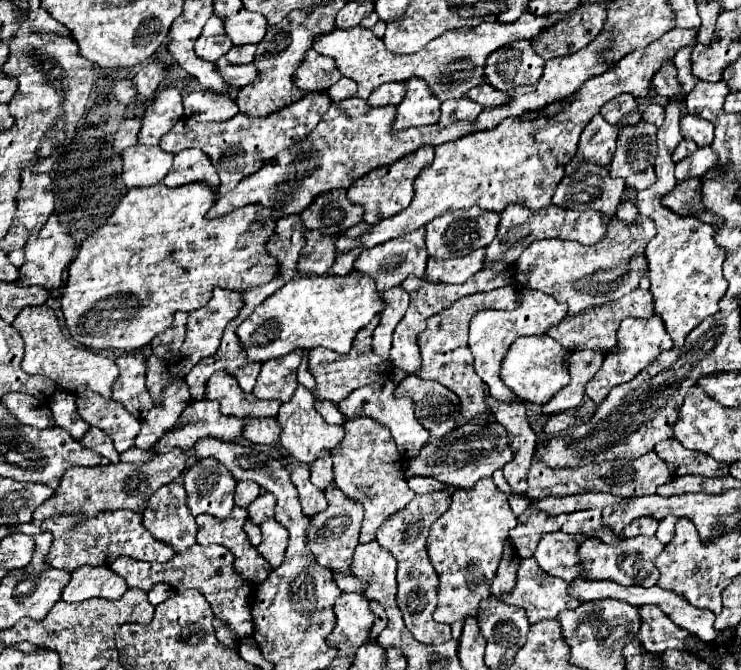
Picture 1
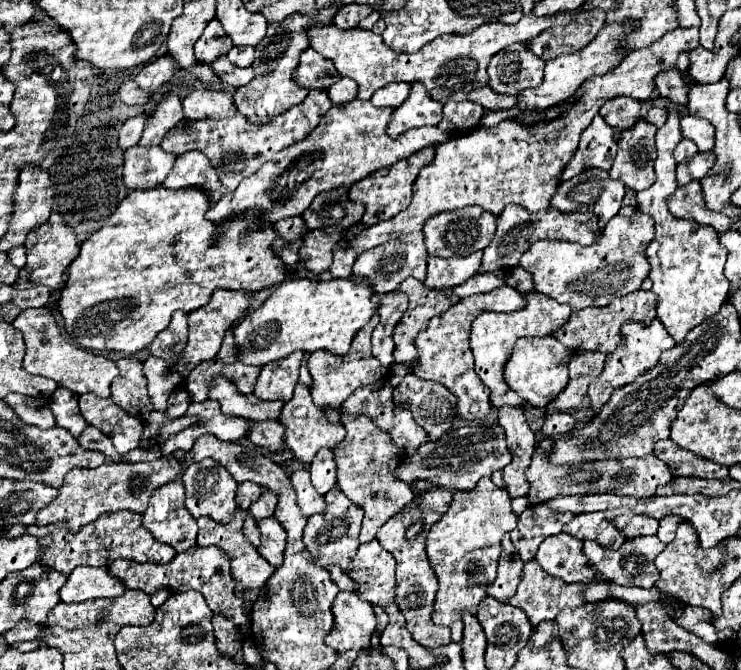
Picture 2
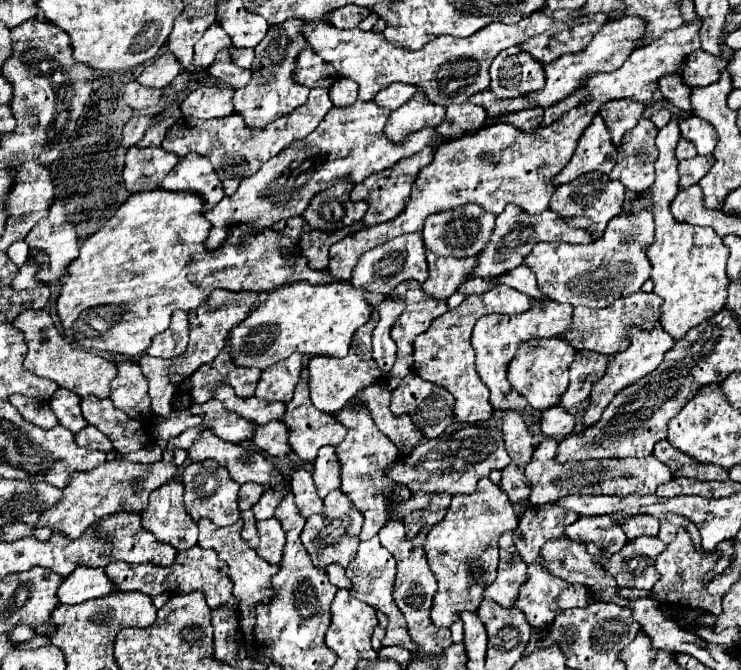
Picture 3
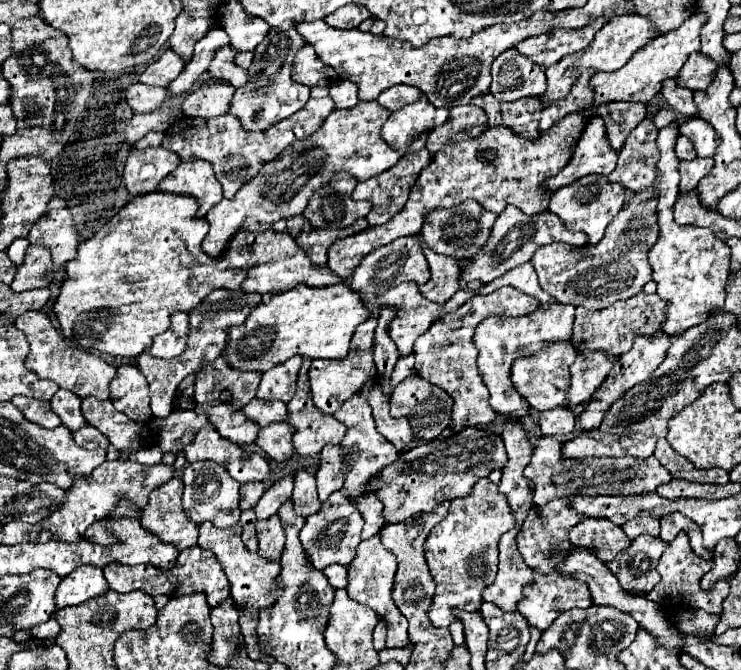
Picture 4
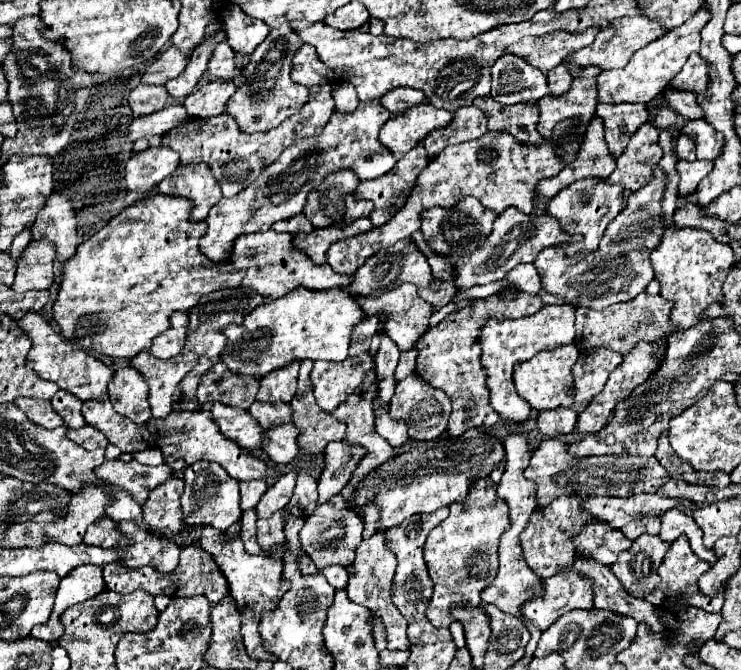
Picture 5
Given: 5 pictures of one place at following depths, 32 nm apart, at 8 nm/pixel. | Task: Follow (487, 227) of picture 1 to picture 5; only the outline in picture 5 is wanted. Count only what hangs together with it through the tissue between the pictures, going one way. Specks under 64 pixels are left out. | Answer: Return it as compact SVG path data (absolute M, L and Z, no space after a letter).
M462 198L454 208L430 208L420 214L422 220L422 232L426 244L436 254L448 254L448 256L462 256L468 252L474 252L480 242L492 232L492 222L496 220L496 212L488 212L476 198Z

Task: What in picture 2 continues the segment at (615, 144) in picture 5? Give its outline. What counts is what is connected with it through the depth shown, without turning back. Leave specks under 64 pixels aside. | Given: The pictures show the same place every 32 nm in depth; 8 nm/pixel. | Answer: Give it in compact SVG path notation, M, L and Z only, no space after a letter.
M616 98L616 100L610 100L608 104L604 104L600 108L600 116L606 120L608 126L612 126L614 130L614 140L618 142L620 140L620 134L628 128L632 128L632 124L638 122L640 118L640 108L642 104L638 100L632 100L632 98Z

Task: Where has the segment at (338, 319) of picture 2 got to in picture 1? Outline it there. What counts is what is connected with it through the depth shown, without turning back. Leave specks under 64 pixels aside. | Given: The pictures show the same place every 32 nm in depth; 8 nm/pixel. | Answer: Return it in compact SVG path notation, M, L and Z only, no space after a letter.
M350 272L348 276L300 276L296 274L288 284L284 284L280 290L276 290L270 298L266 298L238 328L238 340L244 346L246 360L264 364L272 358L286 356L288 352L300 348L300 350L312 350L312 348L328 348L338 354L348 354L354 336L360 328L364 328L378 312L384 308L384 302L380 300L380 294L376 292L376 284L368 280L366 276L360 276L358 272Z

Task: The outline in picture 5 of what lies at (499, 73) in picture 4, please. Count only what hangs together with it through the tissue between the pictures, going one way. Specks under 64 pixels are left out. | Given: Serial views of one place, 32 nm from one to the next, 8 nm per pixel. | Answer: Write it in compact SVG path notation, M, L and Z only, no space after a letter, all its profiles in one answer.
M500 56L492 66L490 96L504 106L536 104L548 92L548 80L538 68L524 64L518 56Z

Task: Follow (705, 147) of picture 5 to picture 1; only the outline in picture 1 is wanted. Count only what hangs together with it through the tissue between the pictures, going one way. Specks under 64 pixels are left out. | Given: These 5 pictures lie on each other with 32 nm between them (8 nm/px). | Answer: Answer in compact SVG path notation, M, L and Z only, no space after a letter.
M686 114L680 120L680 130L686 140L694 140L700 148L712 144L714 128L712 128L712 122L708 122L708 120L700 120L698 116Z

